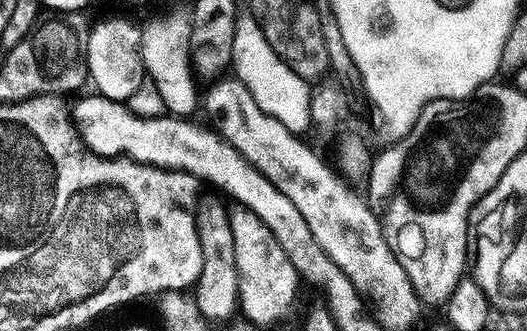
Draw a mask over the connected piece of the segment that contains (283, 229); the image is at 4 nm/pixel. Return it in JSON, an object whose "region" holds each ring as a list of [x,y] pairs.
{"region":[[[98,95],[83,97],[74,106],[70,106],[69,114],[83,142],[98,157],[126,157],[139,161],[142,165],[155,165],[158,169],[176,169],[179,173],[188,173],[200,183],[212,185],[231,197],[236,197],[238,204],[247,209],[269,231],[273,231],[273,239],[281,243],[281,251],[289,255],[293,267],[300,278],[307,282],[311,277],[333,277],[331,269],[321,263],[328,256],[319,246],[313,231],[309,231],[309,223],[303,218],[303,212],[289,200],[261,171],[245,157],[238,153],[225,138],[220,137],[215,129],[202,129],[194,125],[194,120],[164,115],[157,118],[143,118],[135,114],[124,102],[105,99]]]}

